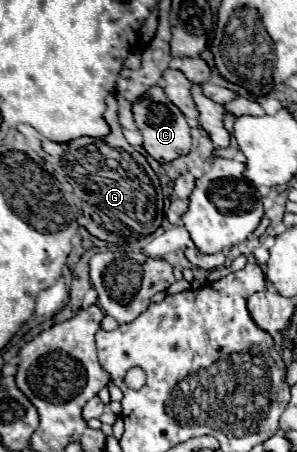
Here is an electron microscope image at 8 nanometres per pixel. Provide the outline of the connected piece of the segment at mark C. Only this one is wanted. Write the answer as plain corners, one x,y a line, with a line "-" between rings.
152,87
148,89
140,101
136,101
136,105
132,107
134,111
134,121
136,127
140,129
142,137
144,137
144,149
148,155
152,155
158,163
170,163
180,155
186,155
192,147
192,137
190,137
190,127
186,123
186,117
182,115
182,111
164,95
164,91
160,87

